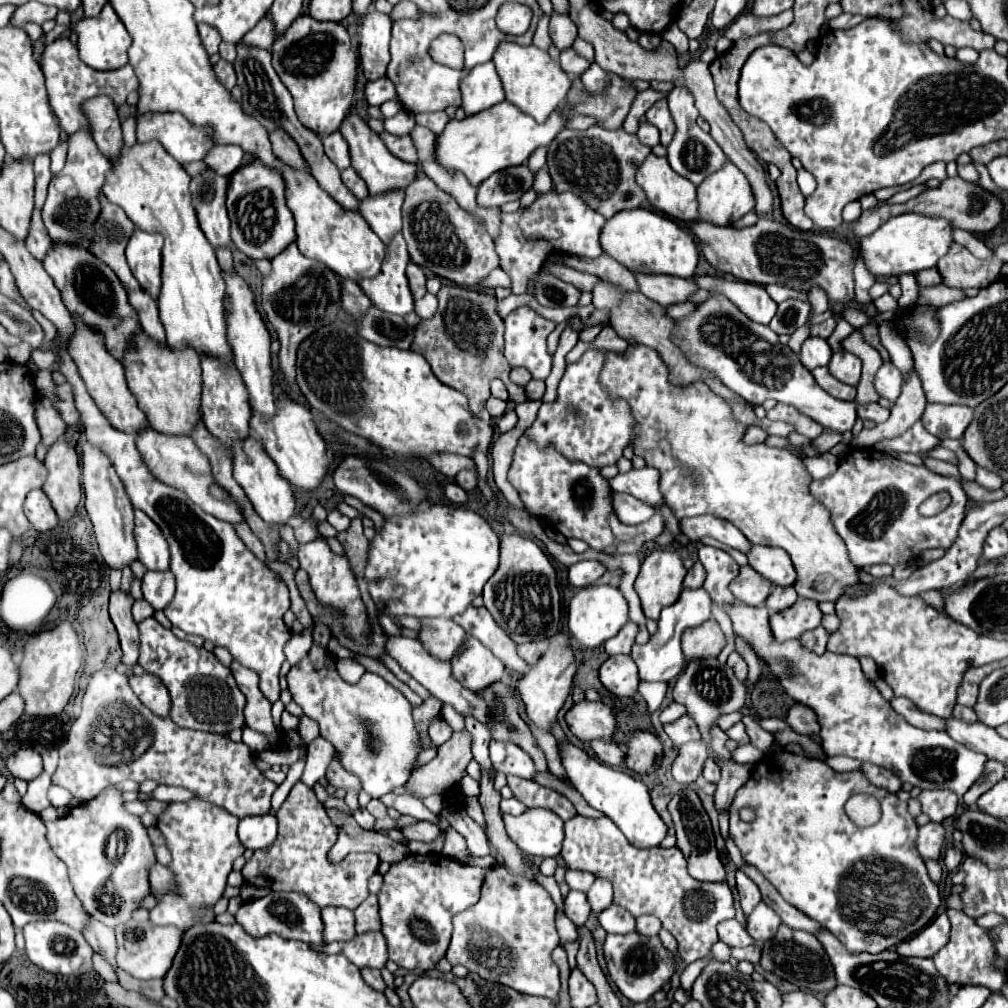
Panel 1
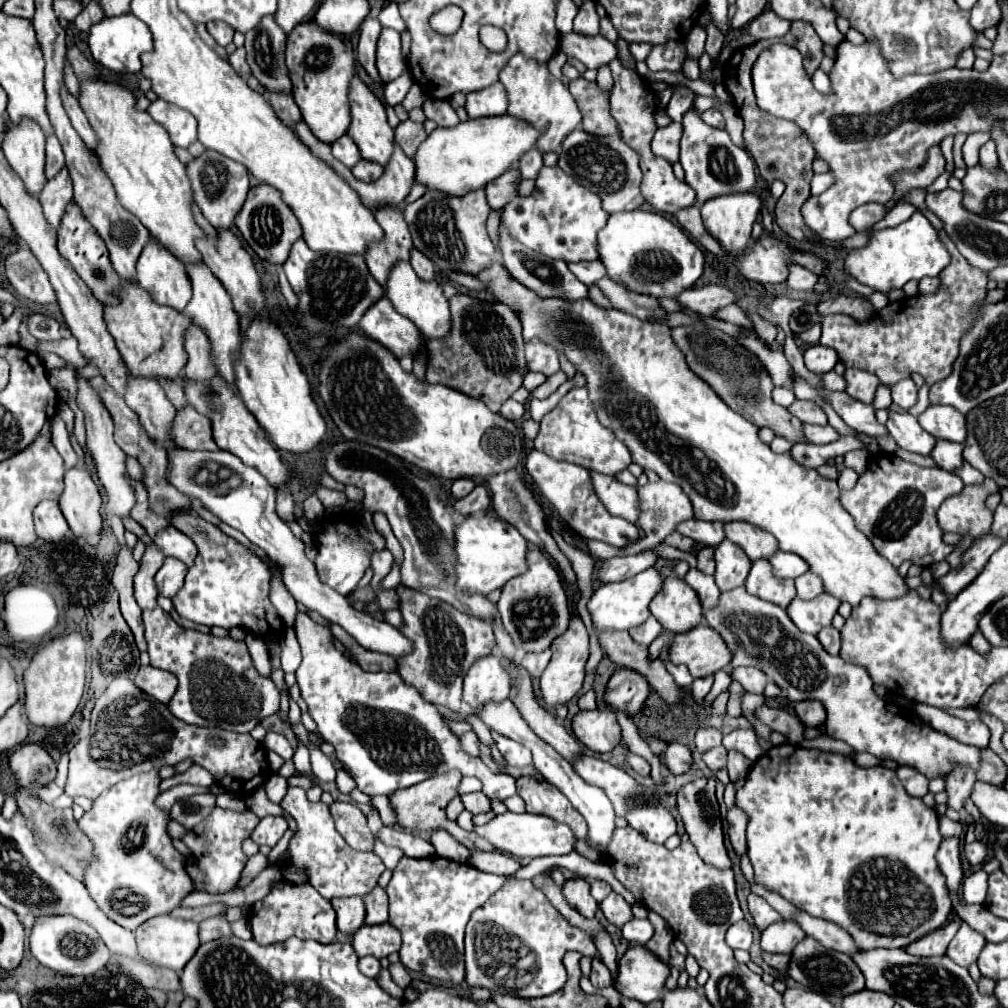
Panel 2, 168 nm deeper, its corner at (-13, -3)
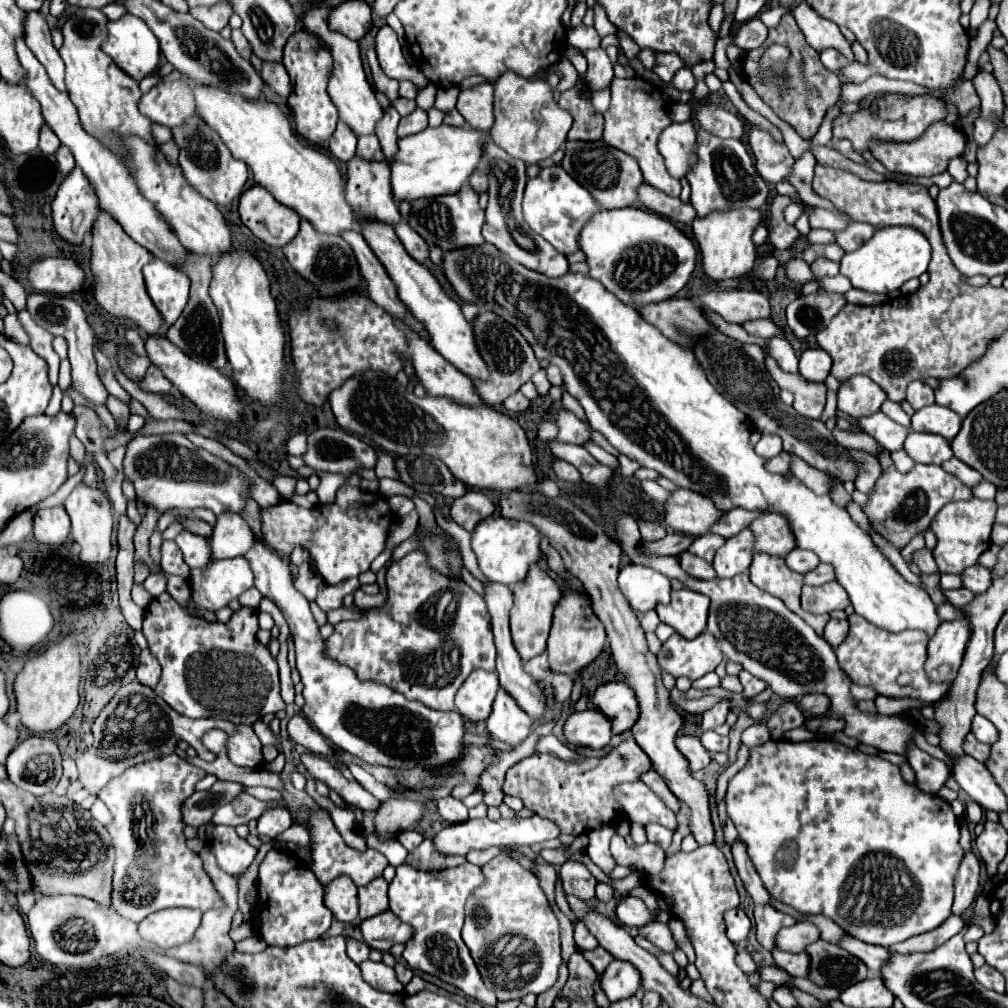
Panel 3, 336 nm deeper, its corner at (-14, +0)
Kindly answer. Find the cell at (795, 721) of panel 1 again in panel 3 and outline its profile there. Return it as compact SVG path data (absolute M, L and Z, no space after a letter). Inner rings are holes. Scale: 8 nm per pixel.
M804 695L798 703L798 707L808 715L808 717L822 717L828 713L830 699L826 695Z

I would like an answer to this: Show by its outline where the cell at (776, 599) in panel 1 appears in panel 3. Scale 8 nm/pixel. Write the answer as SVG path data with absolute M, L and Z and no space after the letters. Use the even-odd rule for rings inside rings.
M820 563L816 569L812 569L812 571L808 571L804 575L804 583L806 585L824 585L824 583L828 583L832 579L834 579L834 571L826 563Z

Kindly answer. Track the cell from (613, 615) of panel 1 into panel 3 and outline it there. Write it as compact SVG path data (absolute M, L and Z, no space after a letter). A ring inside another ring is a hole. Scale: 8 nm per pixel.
M630 563L620 569L618 587L628 597L628 603L636 613L650 611L658 603L668 603L670 599L670 579L644 565Z

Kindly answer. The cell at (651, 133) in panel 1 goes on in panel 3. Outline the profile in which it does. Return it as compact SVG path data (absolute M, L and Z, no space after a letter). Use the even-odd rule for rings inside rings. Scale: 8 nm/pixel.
M692 121L672 123L658 137L658 151L666 161L666 169L672 177L682 179L694 161L696 129Z

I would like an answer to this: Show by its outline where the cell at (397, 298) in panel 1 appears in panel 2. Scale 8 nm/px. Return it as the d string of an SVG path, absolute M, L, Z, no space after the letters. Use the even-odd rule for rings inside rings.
M379 206L373 210L375 220L383 228L381 242L371 242L365 250L365 262L371 276L385 286L387 276L397 260L409 260L409 250L413 246L411 234L403 220L403 210L399 206Z

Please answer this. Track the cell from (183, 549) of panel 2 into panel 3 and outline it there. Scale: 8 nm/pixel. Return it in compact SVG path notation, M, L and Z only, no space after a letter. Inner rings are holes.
M182 531L176 539L176 545L180 547L184 561L194 569L194 567L204 567L210 557L210 547L204 537L192 535L190 531Z

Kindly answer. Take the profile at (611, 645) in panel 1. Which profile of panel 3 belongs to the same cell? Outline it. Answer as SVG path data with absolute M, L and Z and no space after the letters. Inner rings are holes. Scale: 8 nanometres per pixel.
M648 611L648 613L638 613L638 621L642 625L642 629L648 631L656 631L656 627L660 625L660 619L656 615L656 611Z

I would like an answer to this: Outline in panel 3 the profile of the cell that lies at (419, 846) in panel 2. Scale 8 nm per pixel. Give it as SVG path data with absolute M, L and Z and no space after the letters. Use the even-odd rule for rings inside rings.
M400 831L398 835L396 835L396 839L408 849L408 851L412 851L412 849L416 849L420 843L422 843L422 835L418 833L418 831Z

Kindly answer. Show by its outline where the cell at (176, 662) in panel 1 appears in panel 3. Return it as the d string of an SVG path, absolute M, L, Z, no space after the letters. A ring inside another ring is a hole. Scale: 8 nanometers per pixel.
M164 593L148 605L142 631L152 655L162 665L162 677L154 691L180 715L192 719L216 717L252 725L266 713L286 709L280 697L278 665L268 647L256 641L256 609L242 607L228 623L210 623L190 617L168 593Z

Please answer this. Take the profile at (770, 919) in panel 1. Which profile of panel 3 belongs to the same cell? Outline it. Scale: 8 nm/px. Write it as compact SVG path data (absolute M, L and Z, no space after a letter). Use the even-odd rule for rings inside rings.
M800 921L792 927L784 927L776 935L776 947L788 953L800 953L806 949L806 945L820 939L820 931L806 921Z

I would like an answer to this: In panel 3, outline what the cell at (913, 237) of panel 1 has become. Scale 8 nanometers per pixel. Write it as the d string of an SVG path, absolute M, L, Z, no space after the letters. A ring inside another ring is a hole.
M900 225L876 229L870 241L866 241L860 249L852 253L846 253L840 261L840 273L848 277L856 289L890 295L892 291L898 291L902 283L906 283L908 279L926 273L928 265L930 265L928 239L920 231L916 231L916 227Z

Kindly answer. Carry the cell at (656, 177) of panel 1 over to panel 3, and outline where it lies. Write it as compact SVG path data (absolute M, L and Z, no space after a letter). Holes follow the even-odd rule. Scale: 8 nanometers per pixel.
M632 77L632 79L612 79L610 91L612 91L612 101L608 111L604 113L604 141L620 151L626 151L628 155L636 157L644 181L652 187L656 187L662 193L668 193L672 197L680 195L680 181L674 179L672 175L668 175L662 155L658 153L656 141L658 135L670 125L670 119L666 115L666 103L662 99L662 93L658 89L642 89L642 87L652 87L650 83Z

